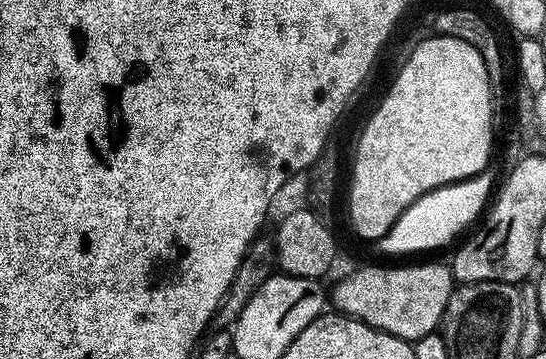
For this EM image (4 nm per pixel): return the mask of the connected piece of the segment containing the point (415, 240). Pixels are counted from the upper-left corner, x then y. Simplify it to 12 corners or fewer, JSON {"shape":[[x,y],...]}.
{"shape":[[485,170],[422,195],[376,248],[414,254],[448,243],[485,211]]}

